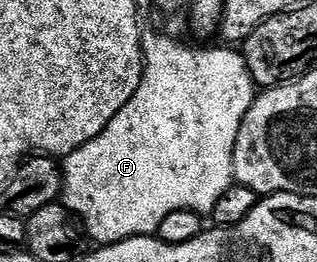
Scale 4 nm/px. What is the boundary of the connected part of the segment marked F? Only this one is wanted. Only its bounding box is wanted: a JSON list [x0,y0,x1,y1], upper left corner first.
[62,27,257,245]

